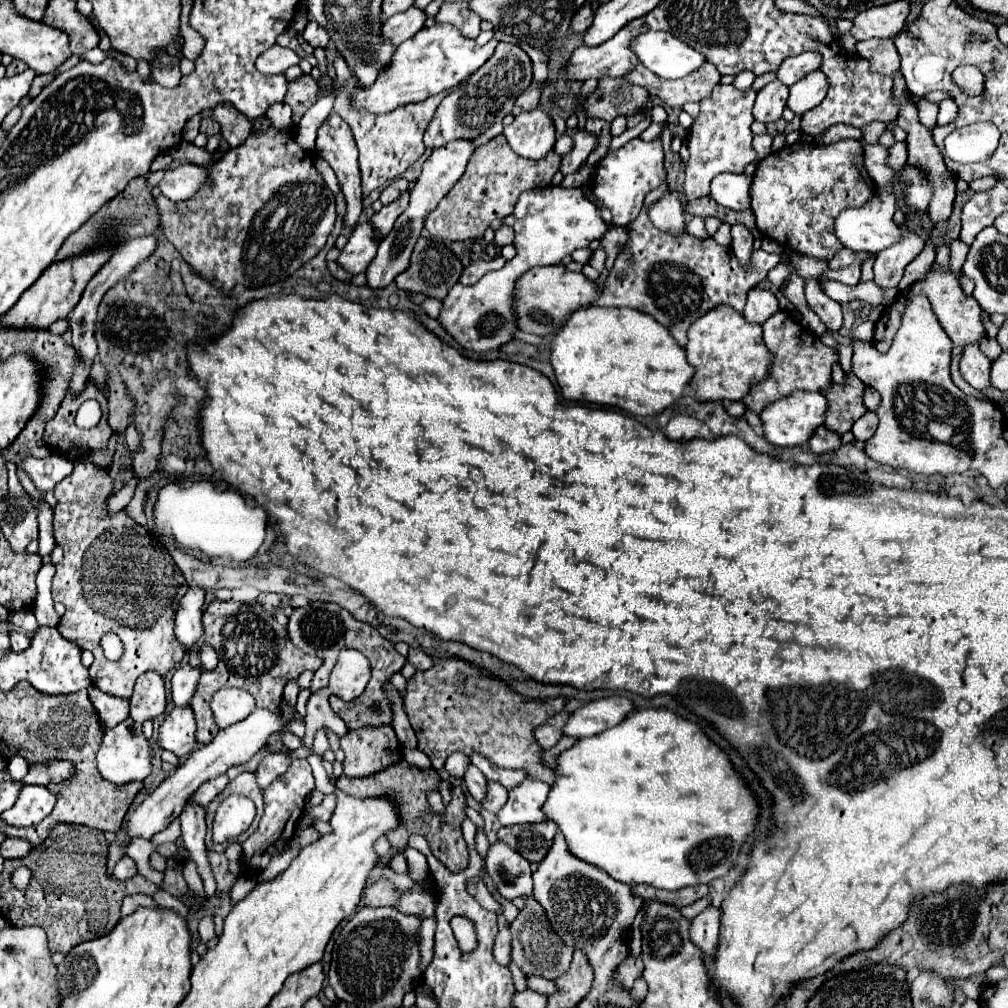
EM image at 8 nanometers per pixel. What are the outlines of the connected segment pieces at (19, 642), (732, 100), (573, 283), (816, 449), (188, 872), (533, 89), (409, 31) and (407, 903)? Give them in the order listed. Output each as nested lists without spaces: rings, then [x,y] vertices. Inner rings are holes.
[[[10,632],[10,640],[12,640],[12,650],[16,650],[16,652],[20,652],[20,650],[26,650],[28,648],[28,644],[30,644],[30,638],[26,636],[26,634],[22,634],[22,632]]]
[[[718,84],[714,88],[714,96],[710,100],[702,100],[700,104],[700,116],[692,124],[692,132],[688,134],[688,150],[690,150],[690,160],[686,164],[686,180],[684,180],[684,194],[688,200],[694,200],[698,196],[710,194],[710,180],[716,174],[722,172],[736,172],[742,174],[748,164],[760,162],[756,150],[752,148],[752,108],[756,100],[756,90],[738,90],[736,86],[724,86]]]
[[[564,264],[532,268],[522,276],[516,286],[516,316],[518,326],[524,332],[538,336],[554,336],[566,324],[566,320],[580,308],[592,306],[602,294],[602,288],[584,274],[570,272]]]
[[[822,425],[817,428],[808,444],[813,453],[824,454],[837,450],[841,446],[841,438],[838,434]]]
[[[186,862],[186,864],[184,864],[184,880],[186,880],[186,884],[188,884],[194,892],[198,892],[200,896],[204,896],[202,878],[198,876],[198,872],[196,872],[196,864],[194,864],[194,862]]]
[[[532,82],[518,98],[516,98],[515,105],[519,106],[523,111],[530,111],[537,107],[543,88],[550,84],[546,82]]]
[[[410,6],[406,12],[398,12],[386,20],[382,26],[382,34],[394,40],[394,46],[402,44],[410,36],[414,36],[426,24],[426,12],[422,8]]]
[[[416,884],[416,888],[410,894],[400,898],[396,908],[406,914],[416,914],[420,918],[428,918],[428,916],[434,916],[434,896],[430,894],[430,890],[426,886]]]

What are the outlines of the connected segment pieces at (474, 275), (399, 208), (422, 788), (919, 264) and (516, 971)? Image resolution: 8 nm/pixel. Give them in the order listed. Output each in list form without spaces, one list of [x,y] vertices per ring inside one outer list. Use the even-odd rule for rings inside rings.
[[[496,256],[496,258],[492,258],[492,260],[482,260],[482,258],[478,258],[478,260],[470,262],[470,264],[464,268],[464,272],[462,272],[462,276],[460,276],[460,282],[462,282],[464,286],[472,286],[472,284],[476,284],[486,272],[502,268],[504,262],[506,262],[506,260],[504,260],[502,256]]]
[[[410,184],[410,188],[408,188],[406,192],[402,192],[398,200],[394,200],[394,202],[388,204],[388,206],[384,206],[380,212],[376,212],[376,214],[370,218],[370,222],[372,222],[374,228],[378,230],[378,240],[382,240],[382,238],[392,230],[396,218],[404,212],[404,208],[406,208],[406,204],[408,204],[408,200],[410,200],[410,190],[412,190],[412,186],[414,186],[414,184]]]
[[[400,760],[398,764],[392,764],[386,772],[380,772],[378,776],[368,776],[366,780],[350,780],[348,776],[340,776],[336,780],[336,788],[342,790],[344,794],[350,794],[354,798],[368,798],[368,796],[380,796],[380,794],[390,794],[400,808],[400,816],[402,816],[402,824],[400,828],[396,828],[394,832],[390,832],[390,836],[386,836],[392,844],[392,848],[396,852],[404,852],[404,848],[408,846],[408,836],[410,834],[422,834],[428,844],[432,854],[442,860],[442,864],[446,864],[452,872],[462,872],[468,866],[468,848],[466,842],[462,838],[462,820],[466,818],[466,794],[460,786],[452,786],[450,790],[450,802],[444,808],[444,814],[436,814],[432,812],[430,804],[428,804],[428,794],[432,790],[440,788],[440,776],[438,772],[434,772],[434,768],[414,768],[410,764],[406,764],[406,760]]]
[[[926,246],[908,266],[906,266],[906,272],[904,272],[904,278],[902,282],[898,284],[898,290],[906,290],[910,288],[910,284],[914,284],[916,280],[922,280],[922,276],[926,276],[926,272],[930,270],[930,264],[934,264],[934,248],[932,246]]]
[[[510,964],[508,966],[510,968],[510,972],[512,972],[512,978],[514,978],[514,984],[516,984],[516,988],[518,988],[518,992],[522,992],[522,990],[526,990],[528,986],[526,986],[526,974],[516,966],[516,964]]]

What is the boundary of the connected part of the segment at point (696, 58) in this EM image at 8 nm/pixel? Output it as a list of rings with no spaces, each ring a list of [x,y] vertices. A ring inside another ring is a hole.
[[[646,32],[632,40],[632,50],[648,70],[662,78],[684,78],[706,62],[700,52],[668,32]]]

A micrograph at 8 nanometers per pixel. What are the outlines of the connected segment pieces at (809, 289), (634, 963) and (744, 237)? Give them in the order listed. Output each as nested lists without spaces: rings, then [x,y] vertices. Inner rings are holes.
[[[806,280],[806,300],[808,306],[818,314],[818,318],[826,324],[828,330],[836,332],[840,328],[840,320],[842,320],[842,306],[828,298],[822,290],[820,284],[816,280]]]
[[[628,956],[614,972],[614,980],[618,986],[626,986],[626,990],[632,990],[634,982],[638,978],[642,978],[642,970],[644,970],[644,964],[640,958],[641,956]]]
[[[734,224],[732,226],[732,250],[742,268],[750,268],[752,252],[754,252],[752,244],[754,244],[752,232],[744,224]]]

